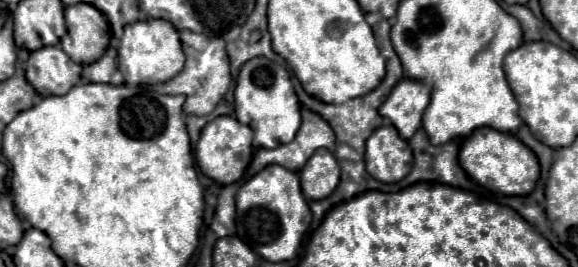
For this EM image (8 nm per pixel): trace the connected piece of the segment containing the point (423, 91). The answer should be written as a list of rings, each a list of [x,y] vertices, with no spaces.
[[[403,76],[387,100],[379,106],[379,114],[387,118],[397,130],[401,138],[411,138],[423,120],[423,110],[427,110],[427,102],[431,100],[431,86],[423,86],[423,82],[411,82],[411,78]]]

